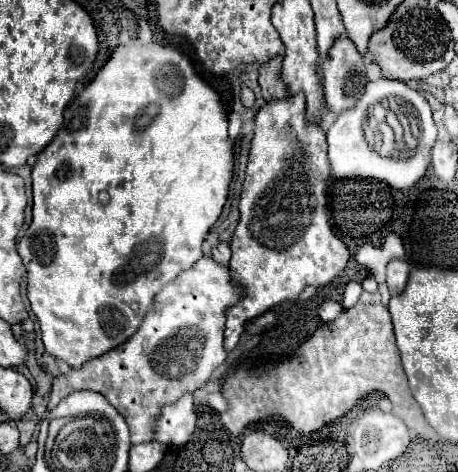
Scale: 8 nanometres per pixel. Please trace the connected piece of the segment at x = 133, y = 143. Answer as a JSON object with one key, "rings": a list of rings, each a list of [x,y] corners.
{"rings":[[[131,39],[127,45],[117,45],[95,79],[65,109],[65,121],[57,137],[53,137],[53,141],[37,155],[33,167],[33,221],[19,243],[19,255],[27,269],[27,297],[39,321],[43,345],[49,355],[65,361],[69,367],[81,367],[83,363],[119,347],[139,329],[155,295],[185,267],[191,267],[201,259],[201,245],[223,213],[229,195],[229,183],[233,179],[233,147],[235,141],[231,141],[227,131],[227,109],[219,93],[205,83],[181,49],[157,41],[141,43],[139,39]]]}

